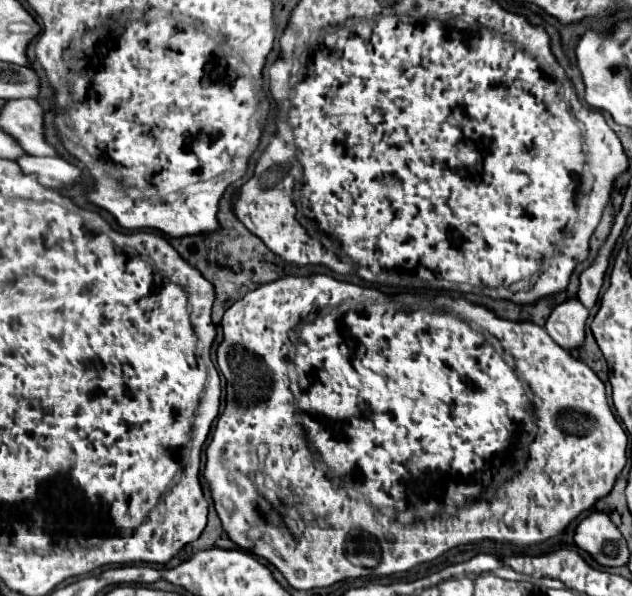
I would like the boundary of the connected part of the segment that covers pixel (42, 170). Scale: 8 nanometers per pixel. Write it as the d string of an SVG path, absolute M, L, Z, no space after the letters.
M22 155L16 159L22 173L36 175L38 181L50 189L60 189L64 185L72 185L80 177L80 169L64 161L62 157L36 157Z

